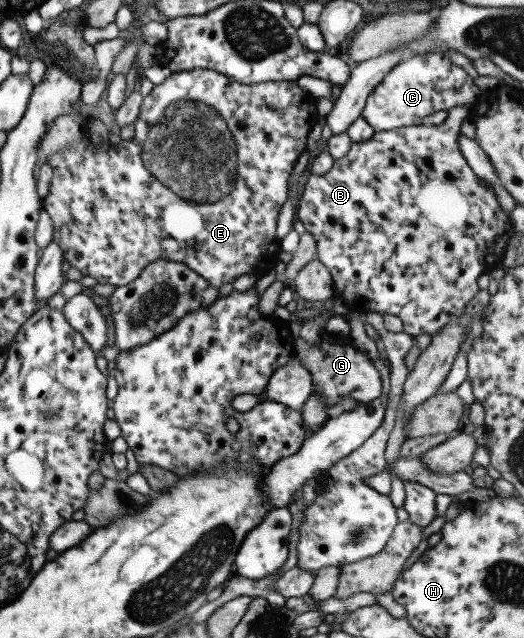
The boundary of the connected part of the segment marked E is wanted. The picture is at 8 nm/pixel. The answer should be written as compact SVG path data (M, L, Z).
M195 68L171 72L151 92L142 97L140 111L134 122L133 138L120 140L116 146L93 145L89 138L84 137L81 145L71 144L62 153L48 158L47 165L52 171L49 191L42 199L42 211L47 212L53 225L53 241L63 250L63 261L66 267L78 269L83 276L95 278L95 281L119 287L133 281L147 263L157 259L182 263L202 277L209 284L218 288L223 283L232 282L239 275L250 273L259 278L273 269L280 252L275 236L277 213L287 195L287 179L292 172L295 161L307 147L307 135L320 119L316 113L317 99L306 93L293 80L239 83L225 74L212 69Z

